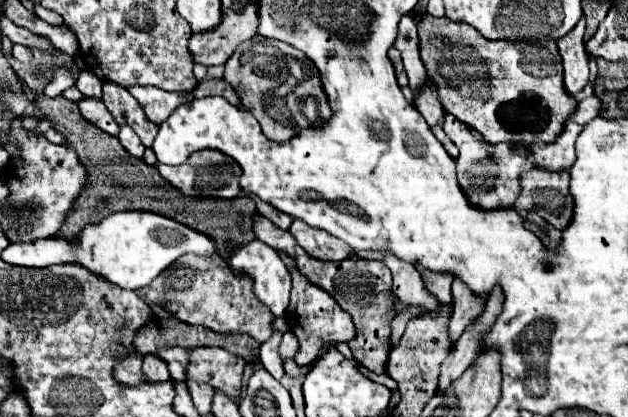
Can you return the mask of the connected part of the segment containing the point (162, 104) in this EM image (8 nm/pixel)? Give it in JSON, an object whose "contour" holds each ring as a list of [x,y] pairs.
{"contour":[[[129,86],[127,88],[143,106],[147,118],[161,124],[177,106],[193,100],[193,92],[165,92],[155,86]]]}

